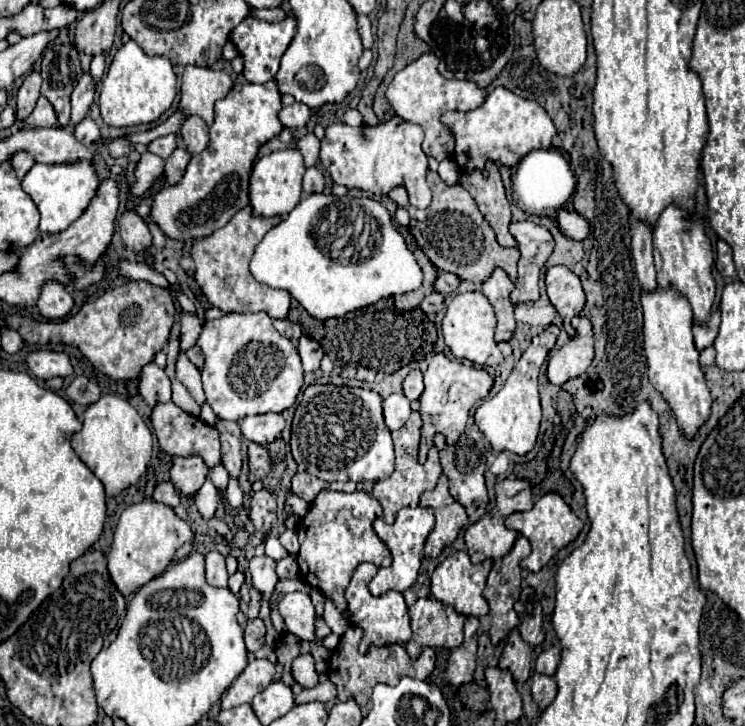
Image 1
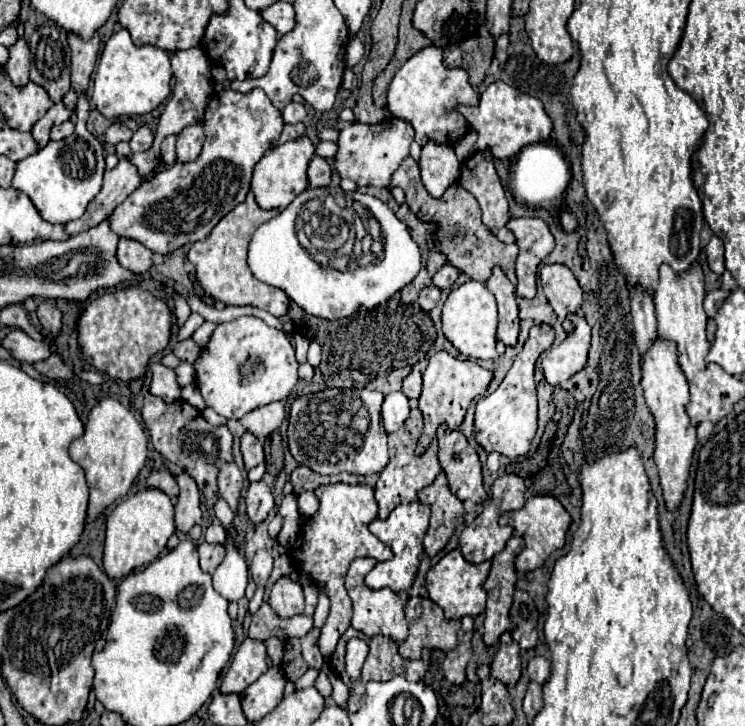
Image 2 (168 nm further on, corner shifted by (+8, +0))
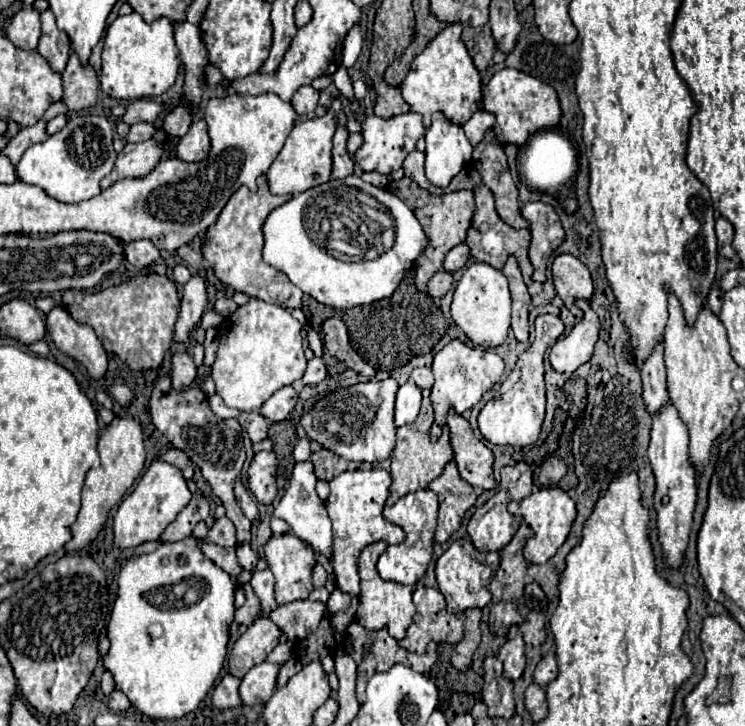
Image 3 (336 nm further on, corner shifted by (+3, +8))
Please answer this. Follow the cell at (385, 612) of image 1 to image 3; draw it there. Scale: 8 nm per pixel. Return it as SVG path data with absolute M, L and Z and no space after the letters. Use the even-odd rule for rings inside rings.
M375 542L369 544L359 558L359 578L361 578L361 594L359 594L359 610L355 614L355 620L365 628L365 630L381 630L387 628L389 634L395 640L403 640L407 634L409 624L413 622L413 614L415 614L415 606L413 606L412 594L413 588L406 585L397 584L397 582L387 582L381 580L381 576L377 574L377 558L385 552L387 544L385 542Z

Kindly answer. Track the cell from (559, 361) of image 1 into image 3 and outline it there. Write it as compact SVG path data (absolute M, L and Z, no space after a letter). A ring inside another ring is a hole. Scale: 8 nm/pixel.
M587 300L579 302L579 308L583 310L583 320L575 324L571 334L559 336L559 340L553 344L549 352L549 362L553 370L563 374L573 374L581 364L589 362L593 356L593 346L599 336L599 318L591 310Z

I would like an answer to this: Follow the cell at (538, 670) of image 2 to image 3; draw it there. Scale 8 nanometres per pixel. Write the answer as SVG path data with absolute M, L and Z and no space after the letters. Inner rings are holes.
M545 654L545 656L539 660L533 678L535 678L535 682L541 684L541 686L547 686L551 680L557 678L557 660L555 660L555 654Z

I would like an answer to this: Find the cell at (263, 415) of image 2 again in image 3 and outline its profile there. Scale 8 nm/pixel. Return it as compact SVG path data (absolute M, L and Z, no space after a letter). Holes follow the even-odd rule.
M285 386L277 390L267 402L263 402L259 412L267 422L279 422L289 416L295 402L297 402L297 392L293 390L293 386Z

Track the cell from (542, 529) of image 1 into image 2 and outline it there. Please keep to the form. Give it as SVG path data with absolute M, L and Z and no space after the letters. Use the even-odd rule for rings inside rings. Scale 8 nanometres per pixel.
M546 494L546 496L532 496L532 498L526 500L524 508L510 512L510 514L508 514L508 524L510 524L510 526L514 528L514 532L516 532L518 536L522 536L524 542L526 542L524 550L522 550L522 552L518 554L518 558L516 558L516 568L518 568L520 572L528 572L528 570L540 568L554 550L558 550L558 548L564 546L564 542L566 542L566 532L568 532L568 528L570 528L570 522L572 522L572 520L570 520L570 514L568 514L568 512L562 508L562 504L560 504L554 496L550 496L550 494Z

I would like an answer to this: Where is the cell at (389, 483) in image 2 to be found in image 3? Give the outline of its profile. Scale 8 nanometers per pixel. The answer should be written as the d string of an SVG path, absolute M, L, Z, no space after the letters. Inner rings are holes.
M425 392L423 396L423 404L421 404L421 412L417 416L417 420L413 424L401 426L397 428L397 446L391 454L391 488L389 488L389 498L387 498L387 506L393 506L401 496L409 494L409 492L417 492L427 488L427 484L431 480L435 480L445 464L453 458L453 450L450 445L450 431L446 425L442 429L442 435L435 444L429 442L429 428L433 424L433 406L429 402L429 396Z

